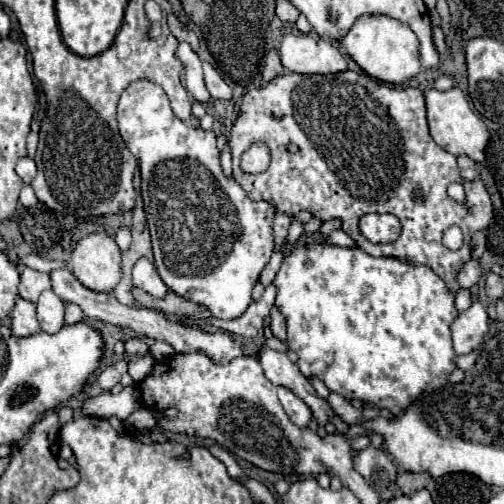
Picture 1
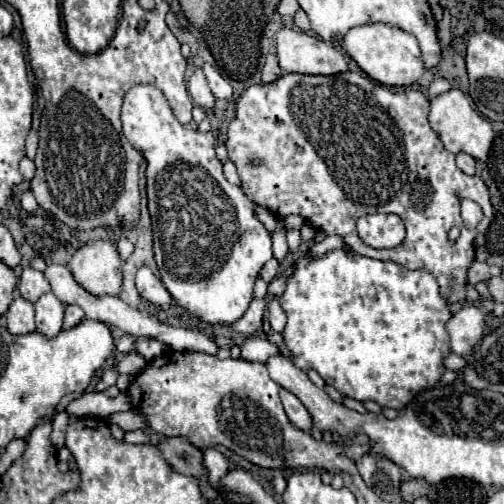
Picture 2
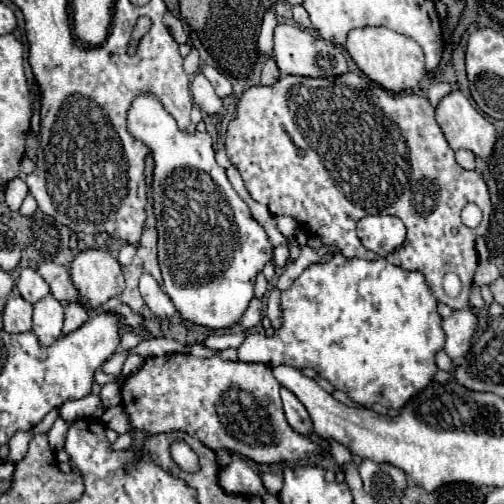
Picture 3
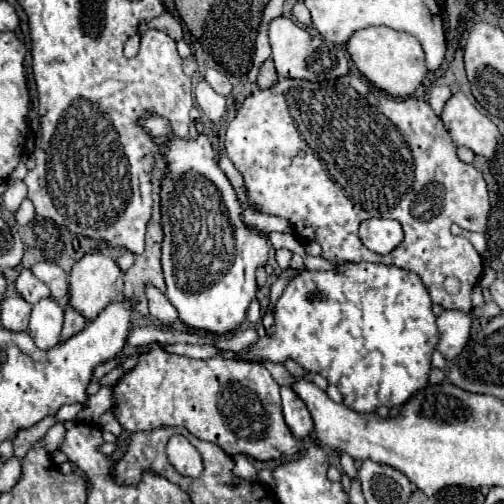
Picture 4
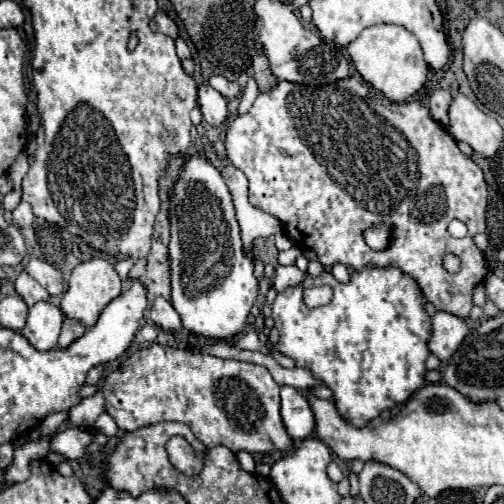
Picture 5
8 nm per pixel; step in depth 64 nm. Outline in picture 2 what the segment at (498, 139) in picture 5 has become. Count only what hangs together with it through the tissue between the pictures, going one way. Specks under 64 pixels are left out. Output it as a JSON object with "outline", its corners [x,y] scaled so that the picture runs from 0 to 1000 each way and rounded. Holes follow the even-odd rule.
{"outline":[[[897,175],[853,202],[853,246],[869,262],[881,294],[889,294],[897,306],[925,302],[944,317],[960,317],[960,321],[968,317],[968,302],[980,278],[980,258],[972,242],[933,210],[931,192],[917,179]]]}

